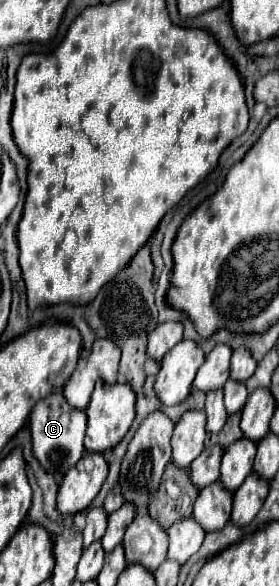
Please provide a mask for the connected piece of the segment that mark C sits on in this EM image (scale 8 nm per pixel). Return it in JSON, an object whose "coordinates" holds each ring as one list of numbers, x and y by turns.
{"coordinates":[[60,391,50,393,48,397,40,399,32,413,30,413,30,433,32,433,32,451,34,457,40,461,46,473,54,475,56,481,62,481,64,473,78,463,84,453,84,429,86,429,86,413,74,409,66,403]]}

